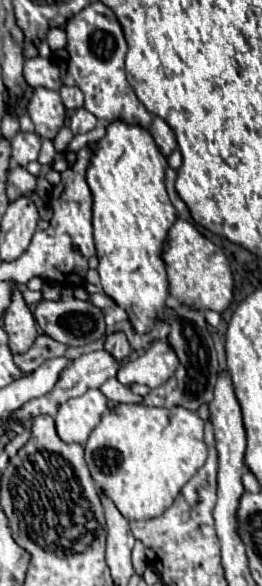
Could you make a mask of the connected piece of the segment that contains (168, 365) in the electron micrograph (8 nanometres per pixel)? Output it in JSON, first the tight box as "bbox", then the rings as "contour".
{"bbox":[117,341,177,389],"contour":[[[155,341],[141,357],[121,367],[117,379],[125,387],[139,383],[155,389],[163,385],[175,373],[175,369],[177,369],[175,351],[169,347],[167,341]]]}

